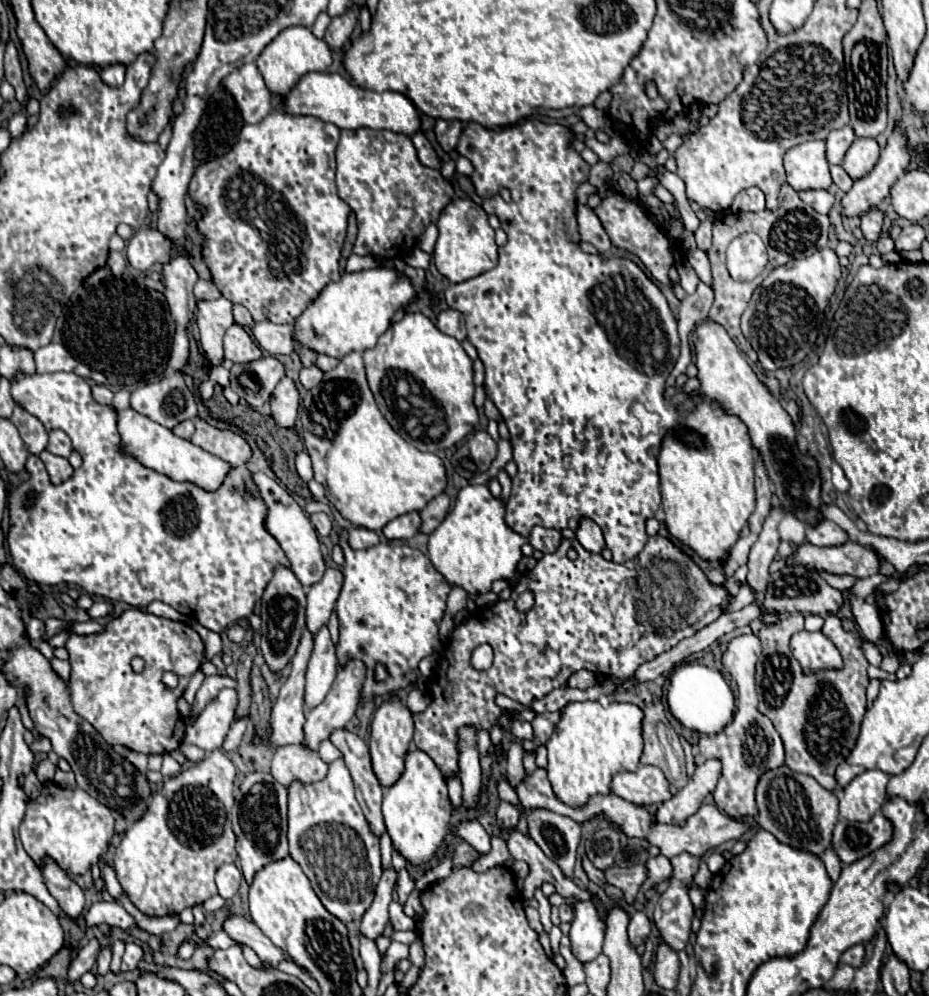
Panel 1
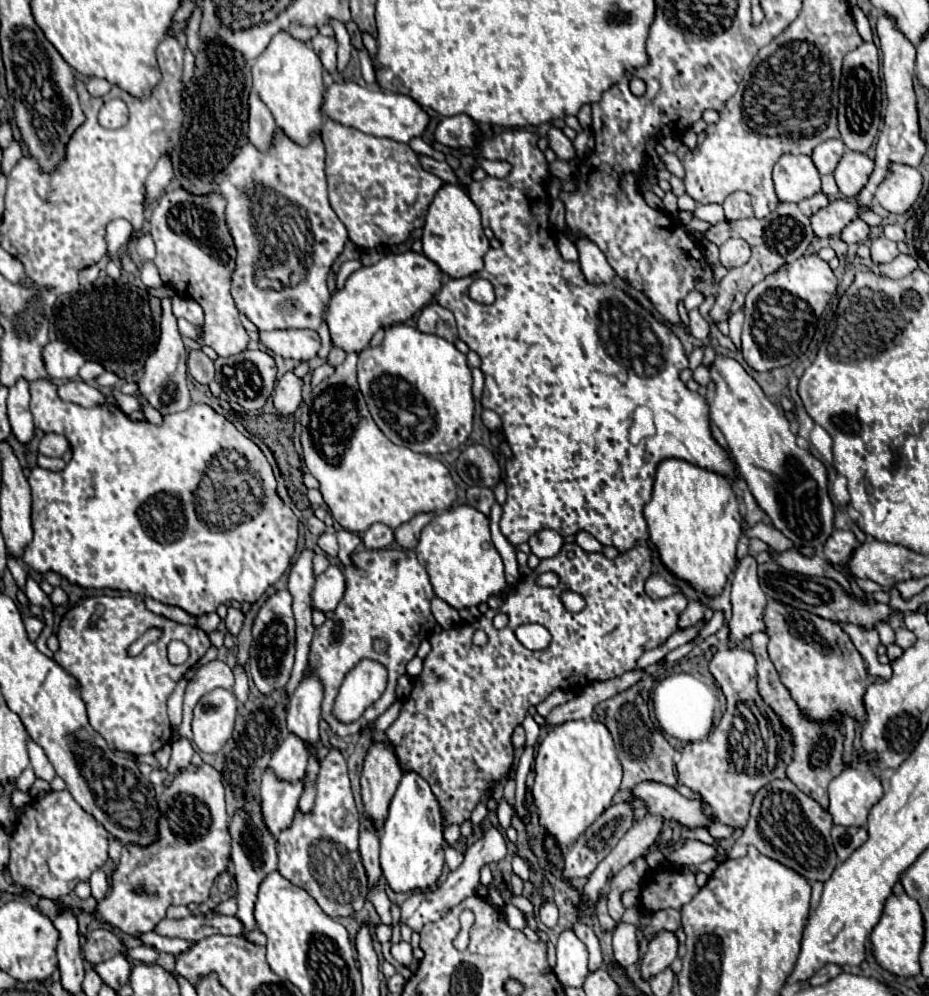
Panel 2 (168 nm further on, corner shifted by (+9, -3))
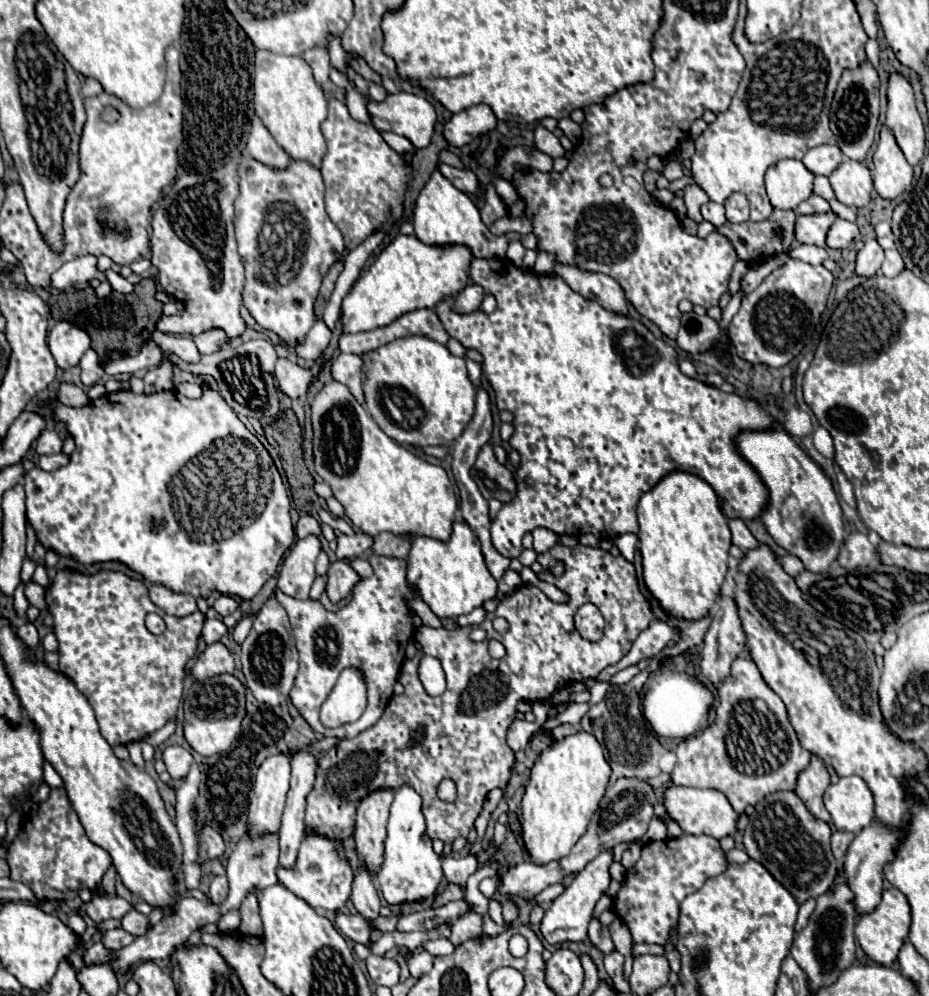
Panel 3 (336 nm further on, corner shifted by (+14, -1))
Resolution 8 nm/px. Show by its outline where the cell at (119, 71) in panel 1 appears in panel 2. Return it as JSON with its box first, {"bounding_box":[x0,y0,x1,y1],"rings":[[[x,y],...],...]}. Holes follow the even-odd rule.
{"bounding_box":[87,77,111,97],"rings":[[[91,77],[87,83],[87,91],[93,97],[105,97],[111,91],[111,83],[107,79],[99,79],[99,77]]]}

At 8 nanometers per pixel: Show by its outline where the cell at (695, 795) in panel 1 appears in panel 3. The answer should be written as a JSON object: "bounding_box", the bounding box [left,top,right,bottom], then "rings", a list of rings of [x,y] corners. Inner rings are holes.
{"bounding_box":[540,849,614,945],"rings":[[[612,849],[602,851],[594,861],[590,861],[576,877],[574,881],[566,887],[566,891],[556,897],[552,901],[552,907],[546,911],[542,925],[540,925],[540,933],[544,935],[544,939],[552,945],[560,945],[564,941],[584,941],[588,937],[588,923],[592,919],[594,907],[600,901],[600,897],[606,893],[612,877],[610,877],[610,865],[614,863],[614,855]]]}

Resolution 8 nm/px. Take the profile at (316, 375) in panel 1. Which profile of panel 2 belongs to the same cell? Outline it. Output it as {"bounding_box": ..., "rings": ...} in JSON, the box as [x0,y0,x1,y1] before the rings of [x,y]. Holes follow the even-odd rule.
{"bounding_box":[313,363,335,385],"rings":[[[323,363],[323,365],[319,365],[317,369],[313,369],[313,385],[319,385],[325,377],[329,377],[331,373],[335,371],[335,367],[333,365],[329,365],[329,363]]]}

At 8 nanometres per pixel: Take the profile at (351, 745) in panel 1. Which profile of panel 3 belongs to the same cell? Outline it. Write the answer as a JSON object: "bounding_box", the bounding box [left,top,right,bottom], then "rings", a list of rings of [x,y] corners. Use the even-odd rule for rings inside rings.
{"bounding_box":[352,865,380,919],"rings":[[[358,865],[358,871],[354,875],[352,903],[354,903],[356,911],[360,915],[364,915],[366,919],[374,919],[378,915],[380,897],[378,897],[378,891],[376,891],[374,875],[364,865]]]}

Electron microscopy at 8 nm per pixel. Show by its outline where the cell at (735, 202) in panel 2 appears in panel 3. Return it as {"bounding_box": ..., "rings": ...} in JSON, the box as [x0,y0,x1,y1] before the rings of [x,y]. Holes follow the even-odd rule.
{"bounding_box":[724,193,748,223],"rings":[[[732,193],[724,205],[726,205],[726,219],[730,223],[742,223],[748,219],[748,199],[744,193]]]}

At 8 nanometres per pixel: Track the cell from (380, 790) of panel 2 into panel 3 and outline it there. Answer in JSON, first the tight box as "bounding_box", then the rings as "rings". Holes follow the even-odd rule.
{"bounding_box":[356,789,392,871],"rings":[[[376,789],[370,791],[364,799],[360,799],[356,809],[356,849],[364,863],[372,867],[372,871],[380,869],[380,855],[384,849],[386,821],[392,799],[392,789]]]}

